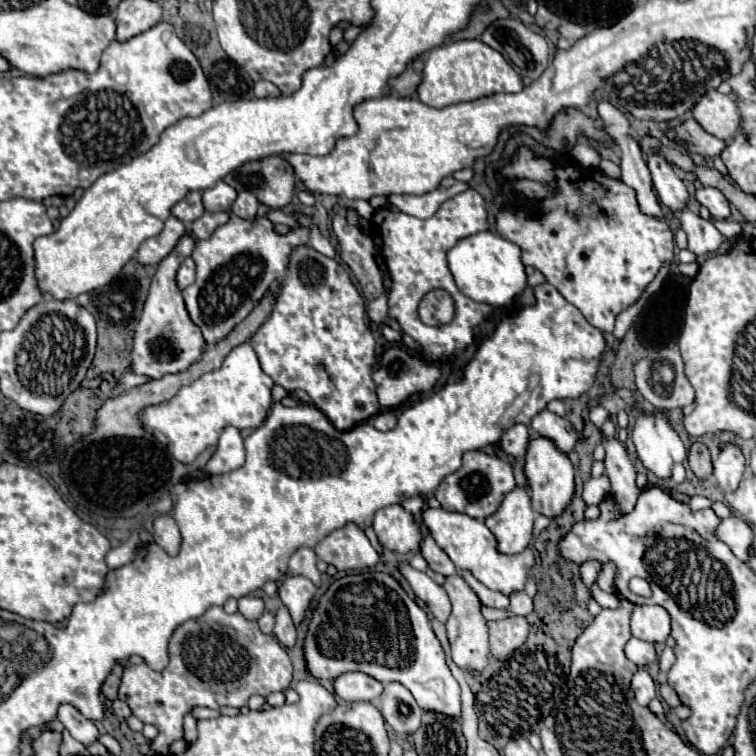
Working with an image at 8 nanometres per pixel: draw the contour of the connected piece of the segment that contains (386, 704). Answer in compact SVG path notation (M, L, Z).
M388 683L380 695L380 713L396 733L414 733L420 727L422 709L400 683Z

